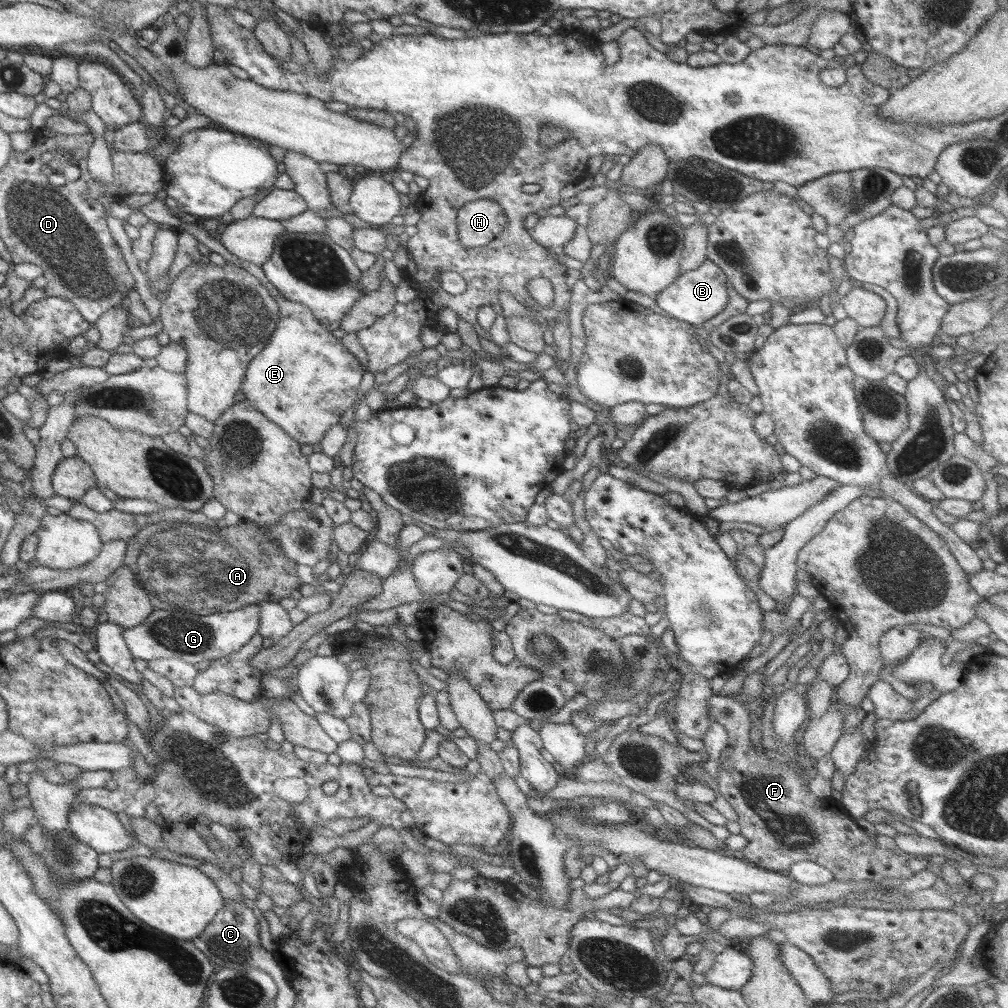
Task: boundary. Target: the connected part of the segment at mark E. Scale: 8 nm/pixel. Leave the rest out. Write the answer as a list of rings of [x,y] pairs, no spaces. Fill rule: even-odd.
[[[182,222],[180,230],[183,230],[193,235],[199,243],[209,247],[230,263],[234,263],[238,267],[245,269],[252,274],[260,283],[262,283],[276,299],[279,306],[281,317],[277,322],[277,327],[274,329],[268,344],[248,365],[246,374],[241,386],[242,392],[246,394],[246,401],[251,402],[256,410],[264,413],[268,420],[274,422],[284,429],[294,440],[300,444],[316,444],[320,442],[324,433],[332,426],[339,422],[340,416],[347,408],[354,405],[357,400],[358,388],[362,382],[362,375],[365,371],[360,367],[360,362],[346,349],[340,341],[332,333],[324,328],[312,316],[312,313],[301,304],[286,300],[266,278],[261,266],[240,260],[236,256],[232,256],[228,249],[220,242],[212,237],[206,230],[200,228],[199,223]]]

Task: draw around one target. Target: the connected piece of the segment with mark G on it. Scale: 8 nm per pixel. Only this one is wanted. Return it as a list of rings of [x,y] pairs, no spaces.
[[[177,603],[173,609],[155,609],[142,624],[124,630],[123,636],[134,658],[150,661],[169,656],[196,666],[202,660],[215,661],[240,650],[258,633],[259,622],[257,605],[207,615],[183,609]]]

